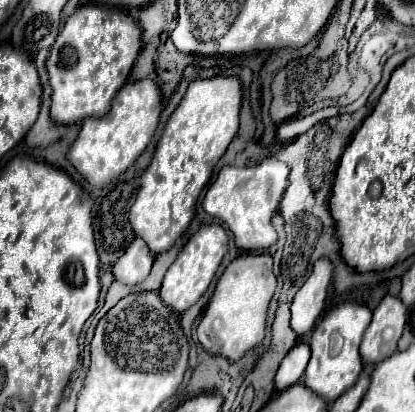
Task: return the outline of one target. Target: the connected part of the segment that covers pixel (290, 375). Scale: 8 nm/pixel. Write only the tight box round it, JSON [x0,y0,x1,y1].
[276,342,310,392]

